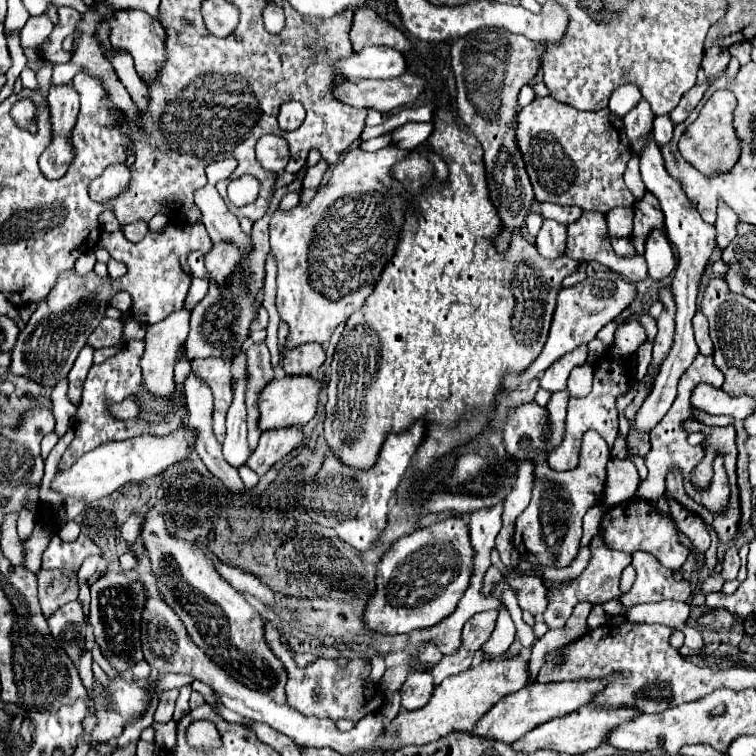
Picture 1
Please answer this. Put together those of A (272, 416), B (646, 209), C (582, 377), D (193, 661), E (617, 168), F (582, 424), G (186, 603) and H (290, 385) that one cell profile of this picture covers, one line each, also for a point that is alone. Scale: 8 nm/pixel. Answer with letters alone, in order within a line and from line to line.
A H
B
C
D
E
F
G

